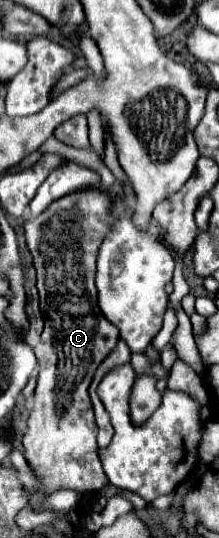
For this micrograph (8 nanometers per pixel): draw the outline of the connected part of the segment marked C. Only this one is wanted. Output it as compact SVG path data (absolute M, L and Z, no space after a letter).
M105 186L81 188L81 192L71 192L55 200L41 216L25 222L25 238L37 270L37 290L45 328L35 346L39 378L23 446L45 494L71 488L85 496L99 492L107 484L97 454L97 424L87 388L95 368L119 340L117 328L113 328L97 308L95 288L95 260L99 246L115 224L115 198L117 196Z

